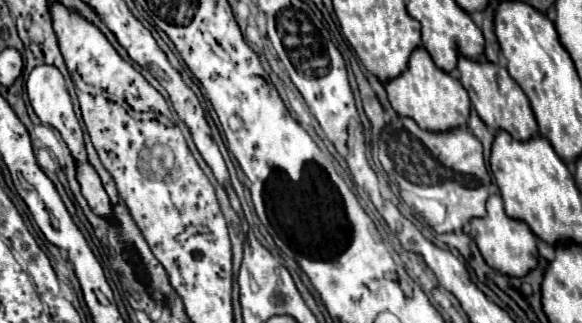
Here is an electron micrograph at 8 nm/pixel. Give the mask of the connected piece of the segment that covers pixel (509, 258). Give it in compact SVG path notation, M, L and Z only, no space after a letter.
M498 193L488 197L486 203L486 217L474 217L470 221L470 235L474 237L484 261L506 275L514 275L514 277L522 277L526 275L530 269L536 267L538 263L538 249L536 249L536 235L532 233L532 229L518 219L510 219L504 213L504 205L502 205L502 197Z

